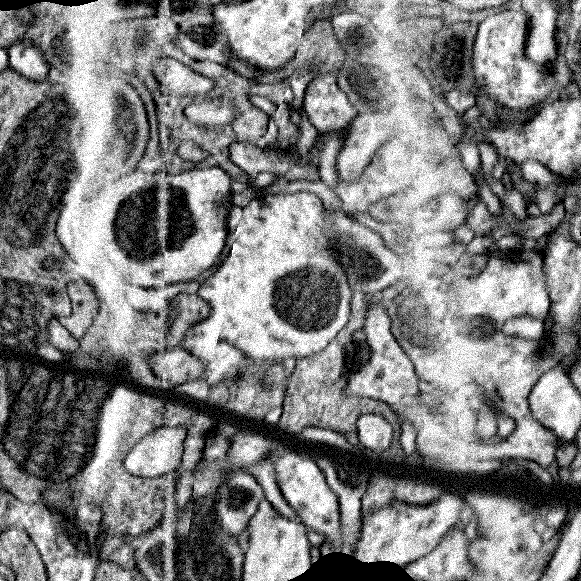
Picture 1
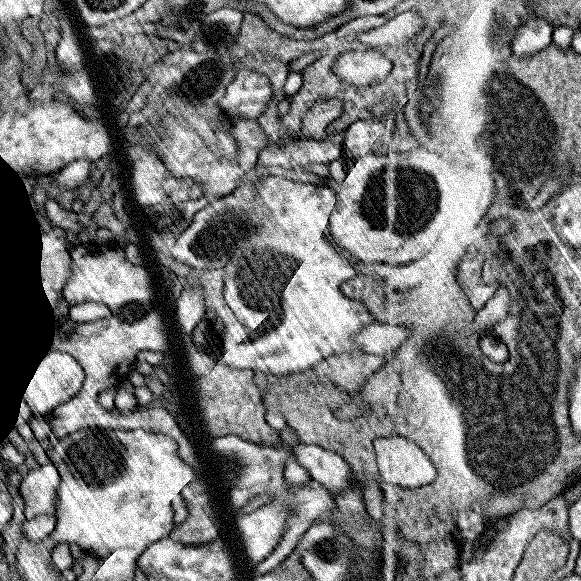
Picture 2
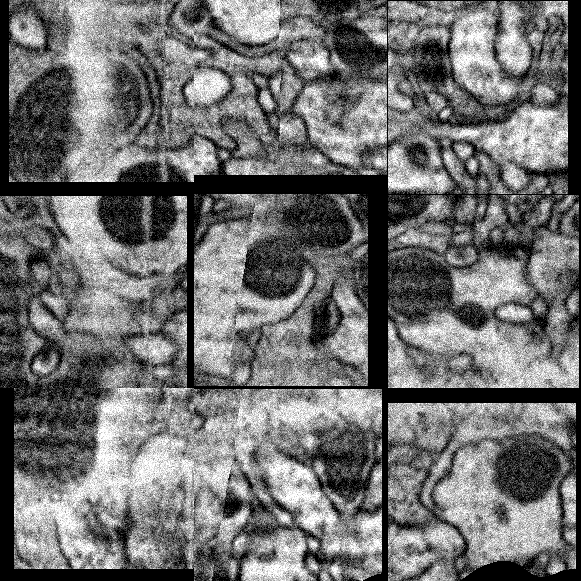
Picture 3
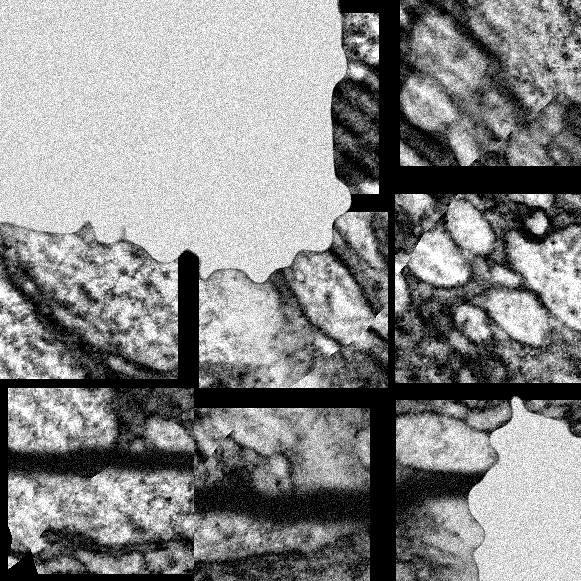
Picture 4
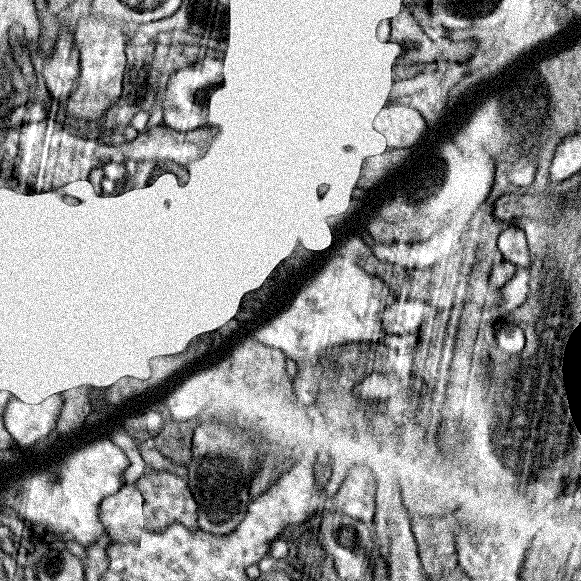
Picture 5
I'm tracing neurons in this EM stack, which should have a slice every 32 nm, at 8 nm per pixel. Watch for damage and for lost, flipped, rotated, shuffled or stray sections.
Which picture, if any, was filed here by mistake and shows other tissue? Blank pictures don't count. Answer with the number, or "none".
4

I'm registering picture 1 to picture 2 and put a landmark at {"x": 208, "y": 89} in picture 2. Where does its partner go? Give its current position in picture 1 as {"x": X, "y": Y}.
{"x": 365, "y": 97}

